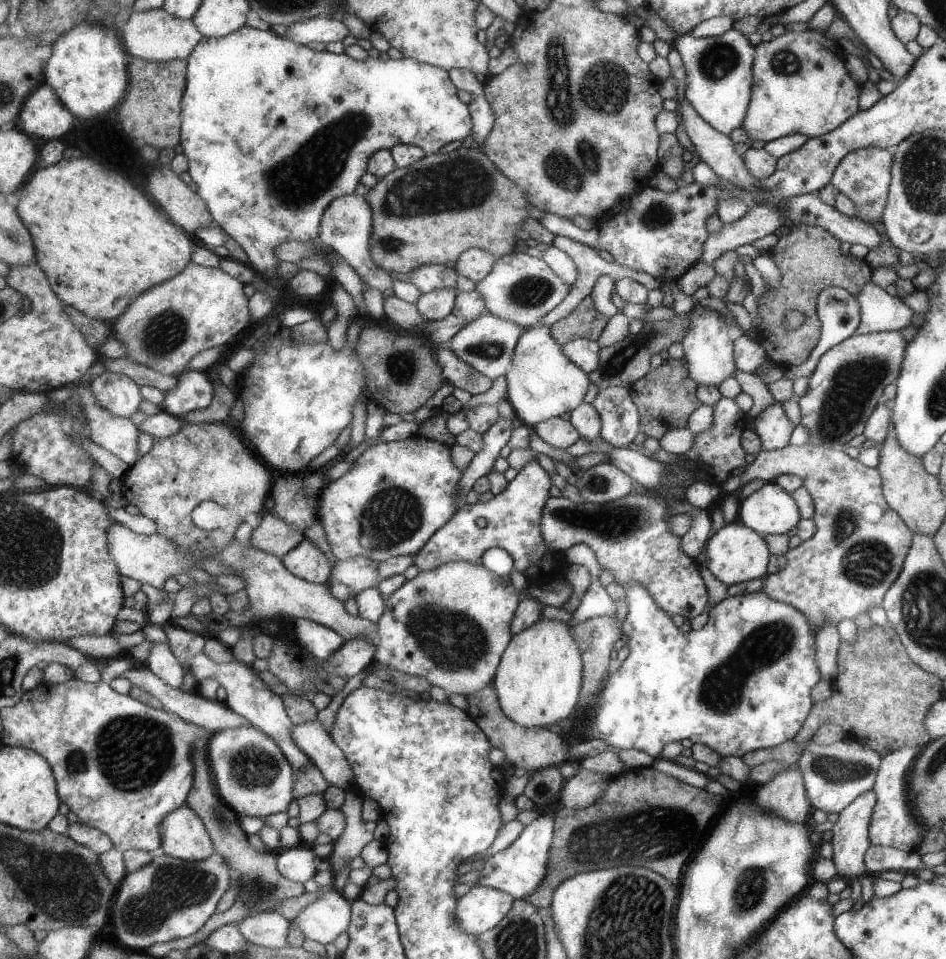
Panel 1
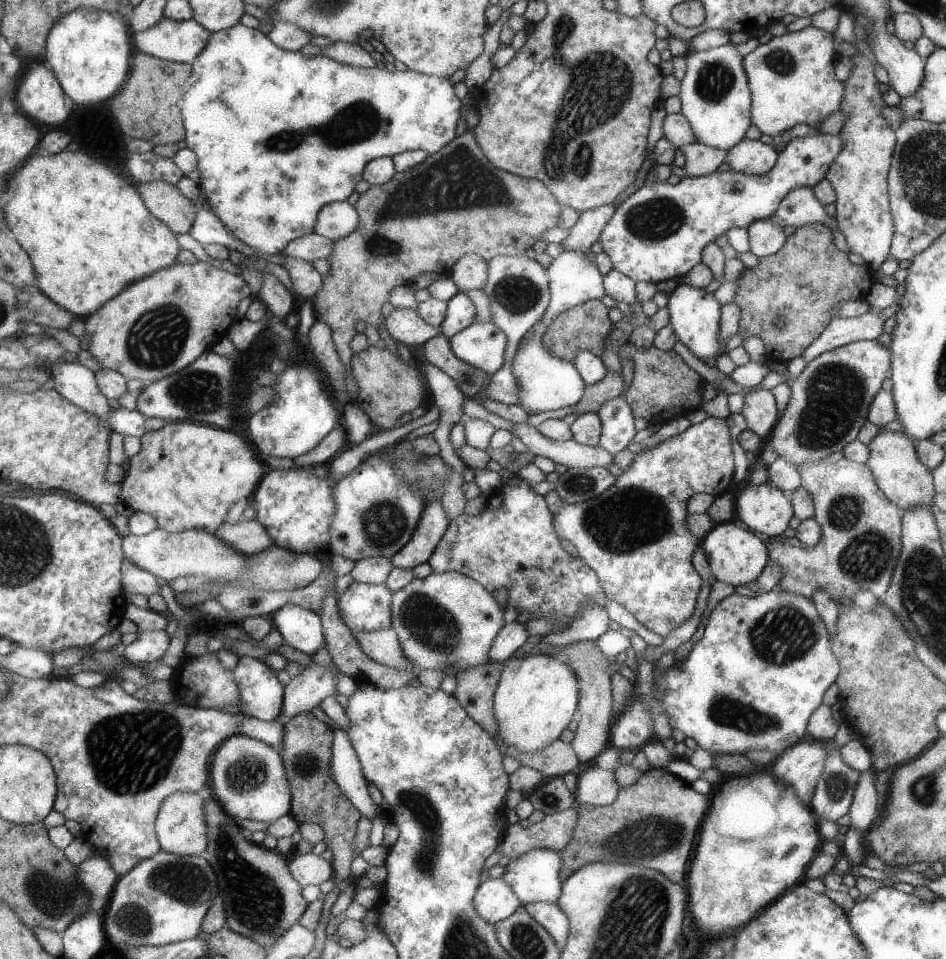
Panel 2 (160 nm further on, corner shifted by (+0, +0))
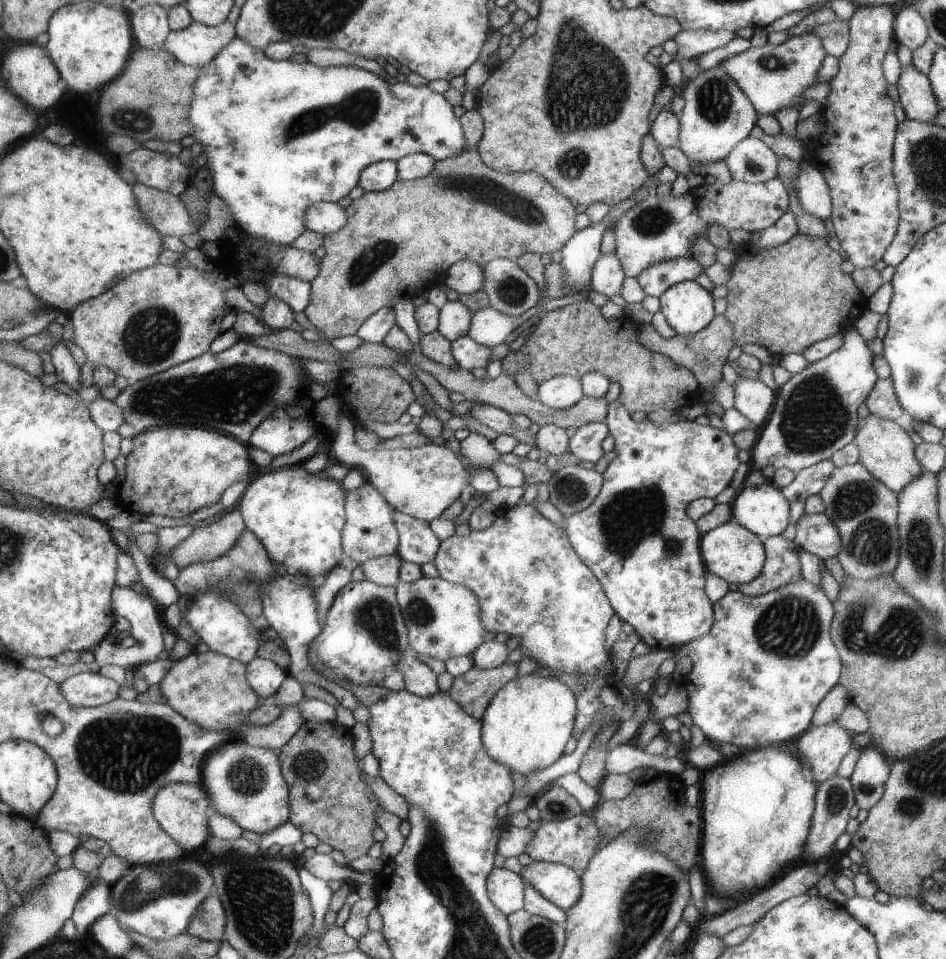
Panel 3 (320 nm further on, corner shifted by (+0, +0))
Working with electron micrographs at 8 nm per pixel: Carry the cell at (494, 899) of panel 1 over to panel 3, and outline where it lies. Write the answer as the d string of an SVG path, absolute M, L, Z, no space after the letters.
M503 866L493 869L488 880L489 898L507 916L525 909L525 889L524 878Z

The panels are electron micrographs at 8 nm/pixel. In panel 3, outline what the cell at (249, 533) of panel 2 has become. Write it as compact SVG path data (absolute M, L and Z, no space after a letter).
M241 508L239 510L232 510L223 515L219 519L215 519L211 524L195 529L191 536L186 537L183 542L180 542L172 550L172 558L178 564L180 569L187 568L193 563L211 562L223 556L228 550L238 543L240 536L247 530L244 516Z

